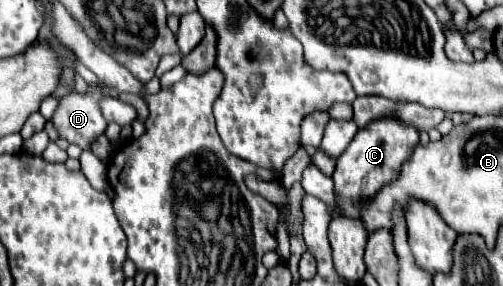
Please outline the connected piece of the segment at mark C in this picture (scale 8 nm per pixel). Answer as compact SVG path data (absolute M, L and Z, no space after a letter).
M395 116L377 118L369 126L361 128L347 146L345 154L337 158L337 168L333 172L341 214L347 214L349 218L359 218L359 214L351 210L351 198L371 198L371 194L377 194L385 186L385 182L391 182L391 178L399 174L399 166L403 166L403 162L411 156L411 150L417 142L419 130L415 126L403 124Z

